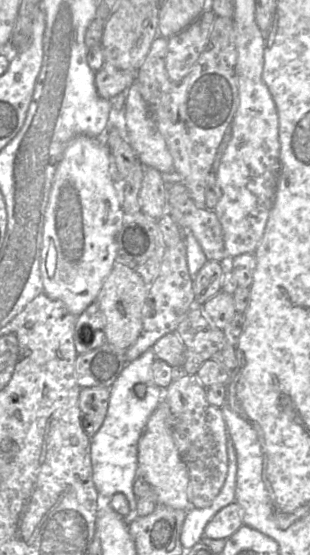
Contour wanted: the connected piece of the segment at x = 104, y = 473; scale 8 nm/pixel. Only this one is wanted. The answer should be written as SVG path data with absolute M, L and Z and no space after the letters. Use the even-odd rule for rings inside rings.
M150 349L150 350L145 351L143 354L141 354L137 359L130 361L125 365L124 369L118 376L116 381L110 387L109 405L108 405L108 410L107 410L107 414L104 419L104 422L102 426L100 427L100 429L97 431L97 433L91 437L91 463L92 463L92 469L93 469L93 481L94 481L94 485L97 491L99 492L100 497L102 498L102 500L109 500L114 494L123 493L128 501L130 510L132 512L136 511L137 500L138 500L138 497L135 496L134 491L133 491L134 480L138 474L138 443L146 427L149 417L155 411L159 403L162 401L163 395L164 395L164 390L158 387L153 381L151 367L152 367L154 360L155 360L155 354L153 350ZM137 383L146 385L146 395L143 398L137 397L134 392L134 387Z

